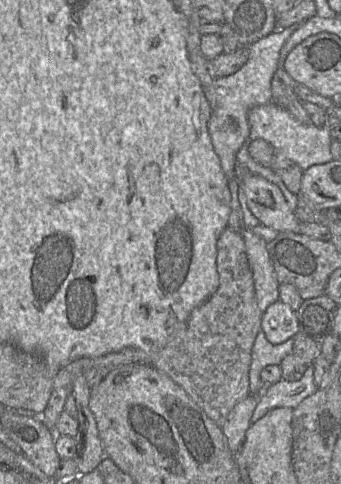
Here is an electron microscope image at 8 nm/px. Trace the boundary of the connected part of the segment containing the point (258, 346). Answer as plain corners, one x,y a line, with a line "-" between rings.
260,330
255,338
249,368
249,392
251,394
261,393
264,383
260,378
261,371
268,365
280,365
283,358
292,353
294,340
290,338
285,342
273,345
264,332

